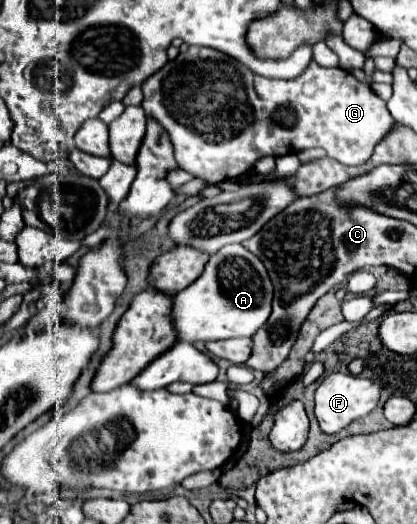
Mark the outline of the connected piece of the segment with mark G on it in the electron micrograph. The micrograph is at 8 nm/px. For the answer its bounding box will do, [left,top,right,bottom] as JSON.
[141,47,395,183]

